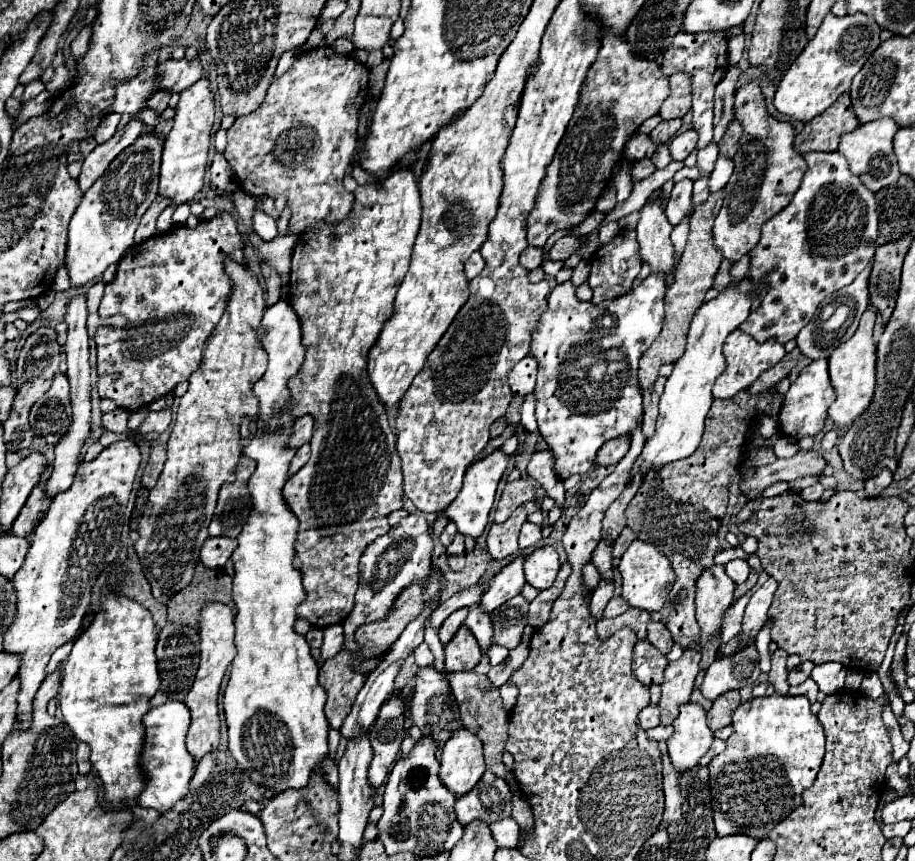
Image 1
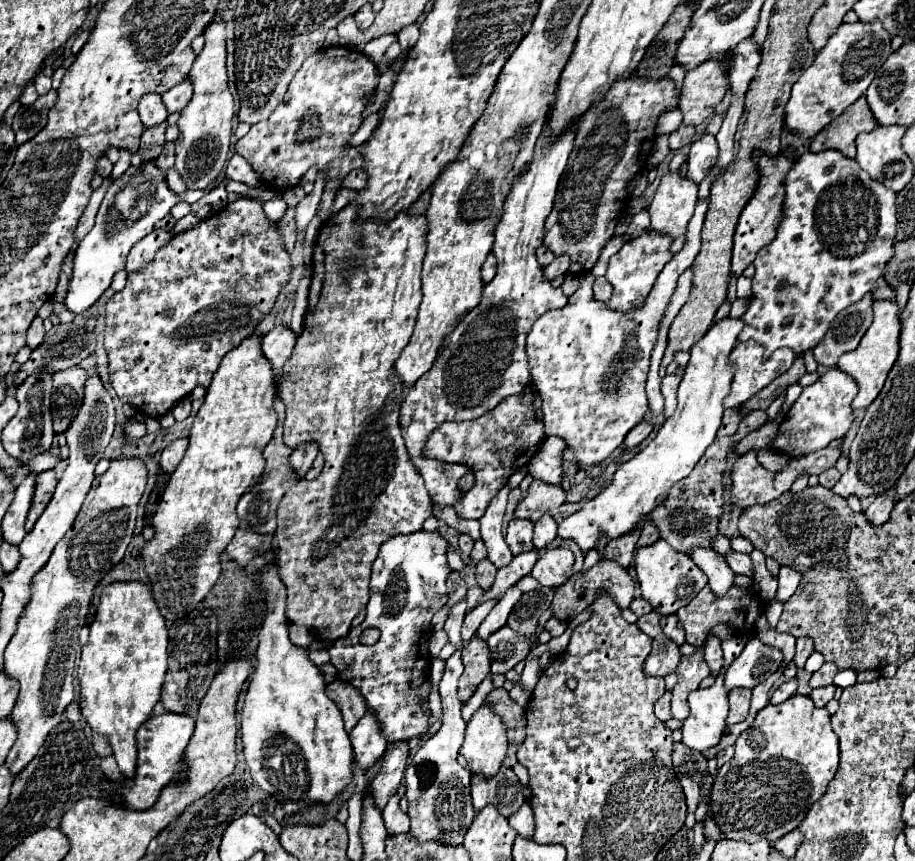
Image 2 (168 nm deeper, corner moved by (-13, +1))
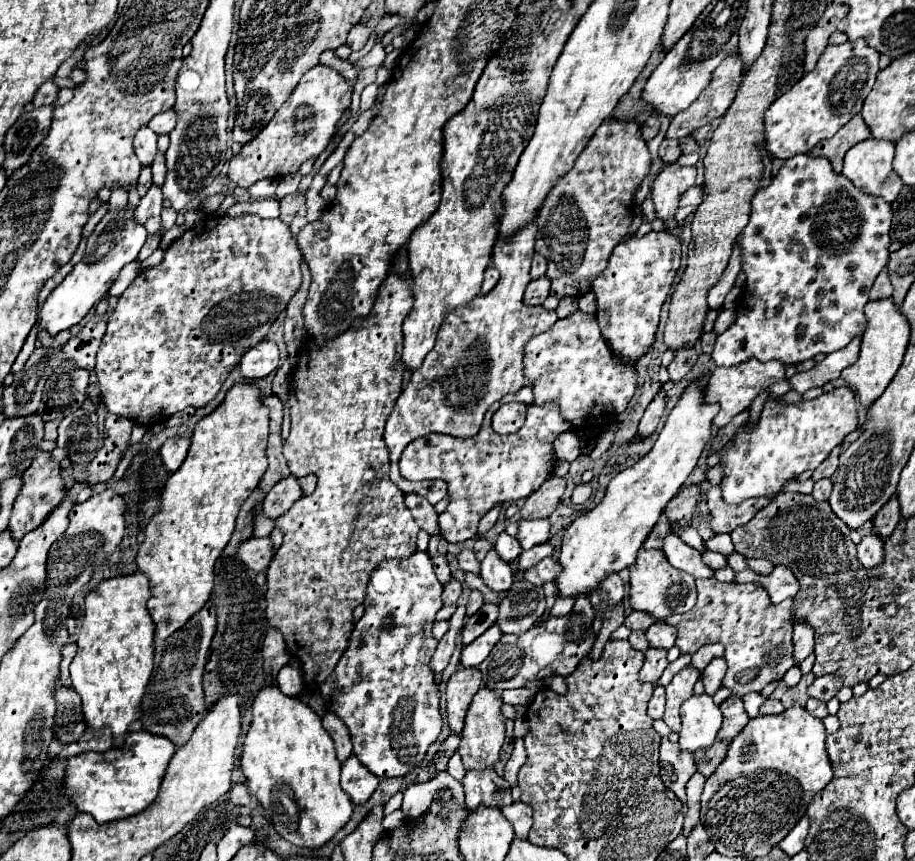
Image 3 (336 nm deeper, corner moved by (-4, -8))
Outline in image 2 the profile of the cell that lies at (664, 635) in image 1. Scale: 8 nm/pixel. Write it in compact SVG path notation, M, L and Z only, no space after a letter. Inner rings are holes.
M672 614L672 616L662 616L662 618L660 618L660 624L662 624L664 634L666 634L670 640L674 640L676 644L682 644L682 642L684 642L684 628L682 628L682 624L680 624L680 620L678 620L676 614Z

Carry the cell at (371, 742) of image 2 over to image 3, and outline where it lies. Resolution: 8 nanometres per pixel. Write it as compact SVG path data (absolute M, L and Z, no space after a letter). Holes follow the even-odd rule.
M355 755L343 761L341 787L349 793L353 803L365 803L377 789L377 783L379 779L375 779L375 775L371 775L371 771L367 771L367 767L355 759Z

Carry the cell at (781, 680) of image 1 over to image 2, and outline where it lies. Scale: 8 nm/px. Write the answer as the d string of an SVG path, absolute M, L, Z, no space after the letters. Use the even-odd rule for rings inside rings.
M802 636L796 640L796 656L794 656L794 664L798 666L798 670L804 668L804 662L808 660L808 656L814 652L814 642L808 636Z

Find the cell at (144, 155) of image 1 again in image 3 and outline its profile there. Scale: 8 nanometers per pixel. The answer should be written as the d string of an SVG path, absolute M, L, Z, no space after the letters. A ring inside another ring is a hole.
M127 203L121 209L109 209L105 217L97 223L95 231L87 239L87 251L83 259L73 265L73 271L53 289L39 313L39 327L47 329L51 335L77 325L109 291L121 267L137 259L143 247L147 229L135 221L135 209Z

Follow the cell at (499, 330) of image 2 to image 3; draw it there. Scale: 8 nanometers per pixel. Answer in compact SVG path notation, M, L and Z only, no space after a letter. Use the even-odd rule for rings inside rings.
M537 221L521 227L509 237L499 235L493 247L491 263L501 273L499 283L487 293L477 295L467 309L457 309L443 321L435 347L427 353L421 369L417 369L395 409L387 417L385 443L391 459L391 481L405 493L425 497L431 505L447 495L443 481L407 481L399 473L399 457L403 449L421 435L447 433L457 437L473 437L481 429L485 411L507 393L517 393L523 387L523 345L529 337L543 333L559 317L543 307L527 307L523 303L525 287L529 285L529 265L535 255Z

